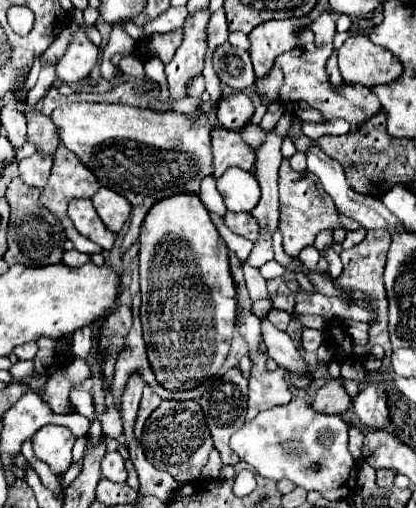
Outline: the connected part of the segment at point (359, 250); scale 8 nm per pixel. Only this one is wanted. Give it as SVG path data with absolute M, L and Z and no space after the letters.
M368 230L366 238L360 244L356 244L350 250L342 250L340 258L344 262L344 272L334 282L334 286L342 294L344 294L344 288L352 288L356 298L364 298L376 306L378 322L370 324L370 344L368 346L380 344L386 350L386 356L390 356L390 352L392 352L390 336L388 336L388 298L386 298L386 290L384 290L384 280L382 280L388 248L390 248L390 234L386 230Z

